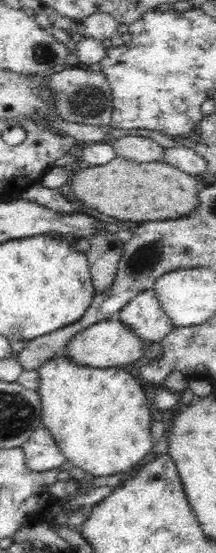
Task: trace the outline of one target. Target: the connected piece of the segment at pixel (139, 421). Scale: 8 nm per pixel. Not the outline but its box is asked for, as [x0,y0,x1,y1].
[38,354,154,478]

